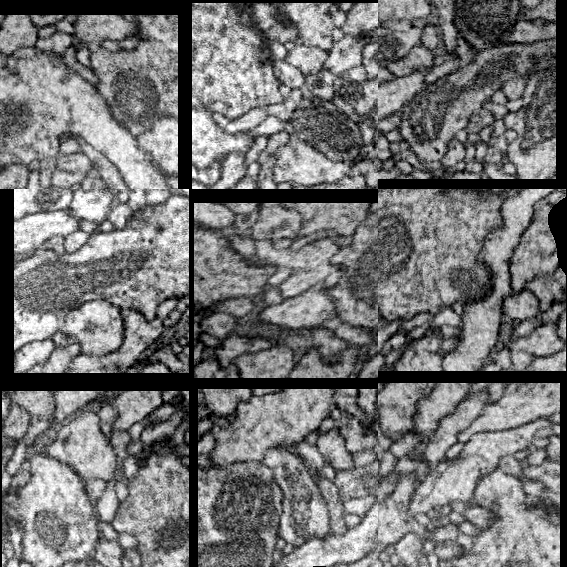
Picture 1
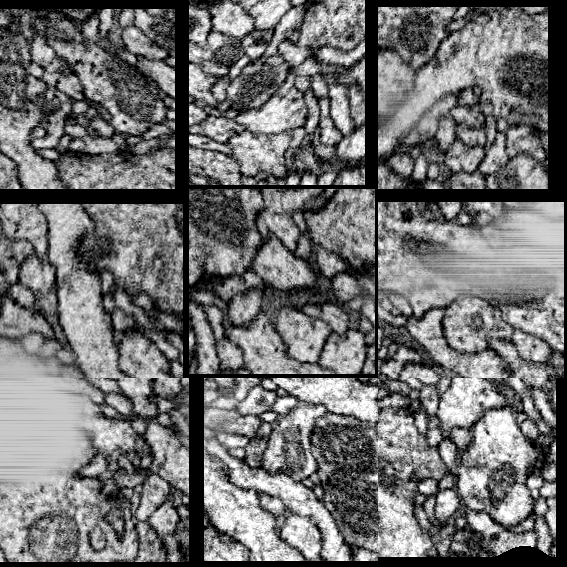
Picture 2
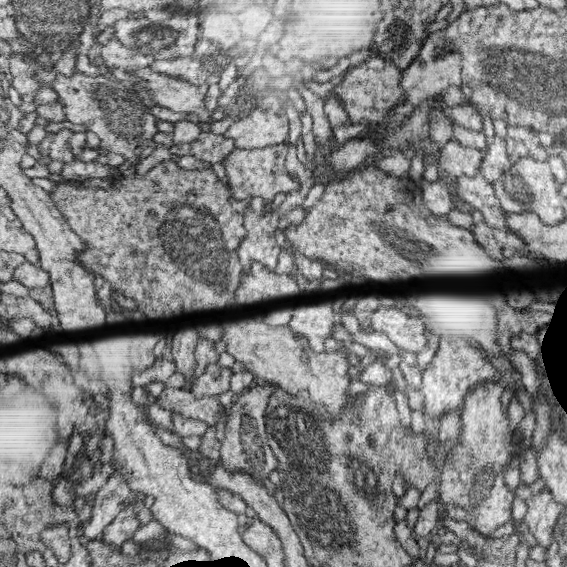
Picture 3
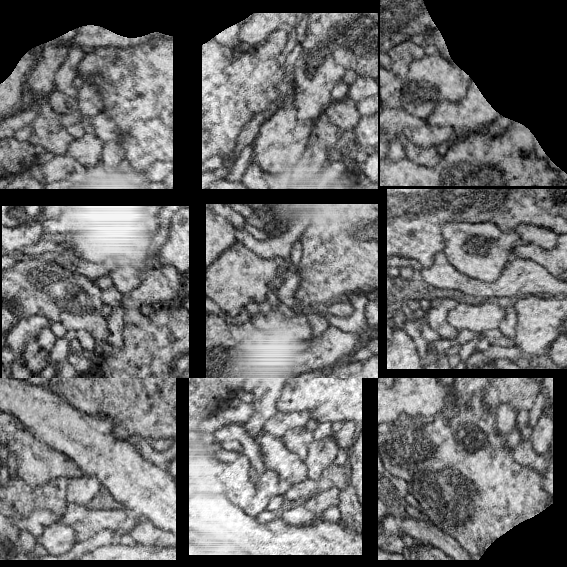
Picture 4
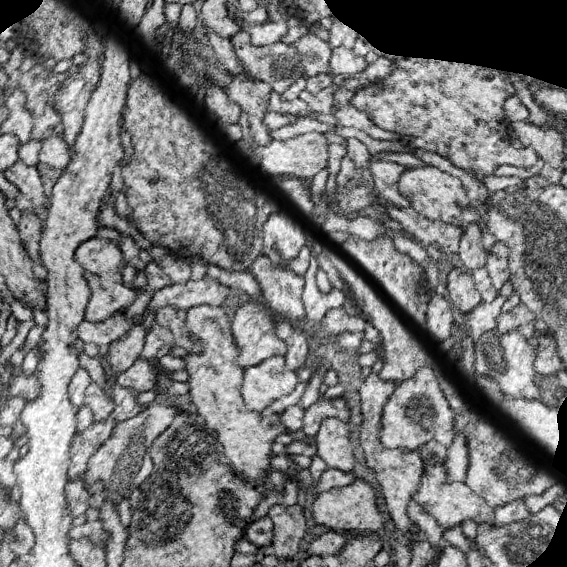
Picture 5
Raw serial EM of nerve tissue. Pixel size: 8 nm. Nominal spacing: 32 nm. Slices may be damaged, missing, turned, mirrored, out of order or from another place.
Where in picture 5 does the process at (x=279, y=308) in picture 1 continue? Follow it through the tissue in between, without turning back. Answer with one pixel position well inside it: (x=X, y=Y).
(x=283, y=292)

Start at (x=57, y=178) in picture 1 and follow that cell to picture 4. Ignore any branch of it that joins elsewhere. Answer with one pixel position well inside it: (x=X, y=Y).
(x=369, y=107)

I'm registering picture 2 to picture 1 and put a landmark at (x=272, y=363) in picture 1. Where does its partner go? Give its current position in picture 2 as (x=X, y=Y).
(x=295, y=328)

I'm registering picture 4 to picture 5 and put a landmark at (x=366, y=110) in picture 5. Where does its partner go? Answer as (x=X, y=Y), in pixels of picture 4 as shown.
(x=149, y=158)

